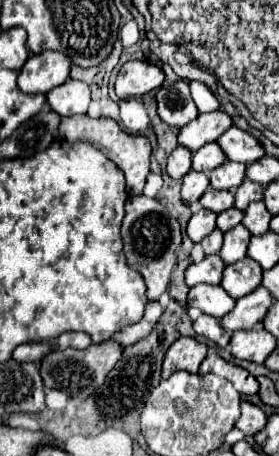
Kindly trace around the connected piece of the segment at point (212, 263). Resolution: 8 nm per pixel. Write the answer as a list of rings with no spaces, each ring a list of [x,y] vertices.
[[[206,256],[198,264],[190,264],[186,270],[186,284],[192,288],[196,284],[220,284],[224,272],[224,262],[220,256]]]

